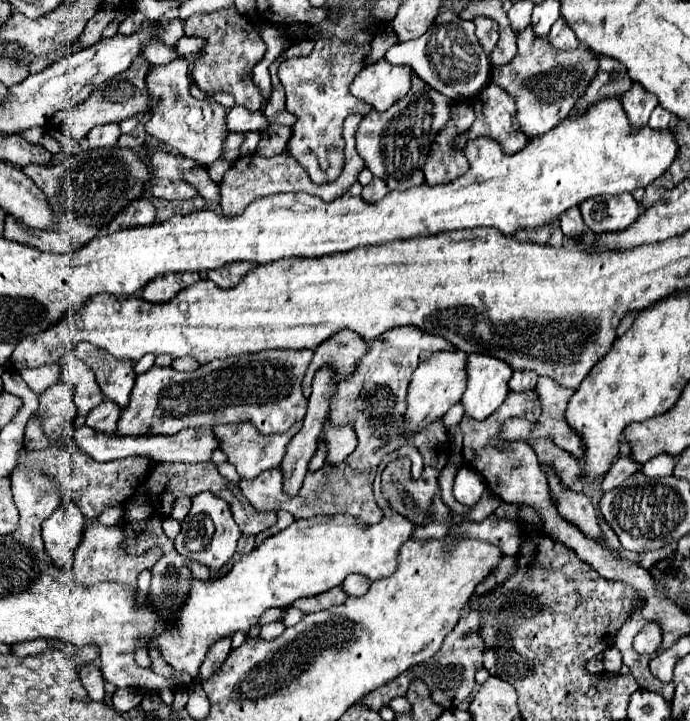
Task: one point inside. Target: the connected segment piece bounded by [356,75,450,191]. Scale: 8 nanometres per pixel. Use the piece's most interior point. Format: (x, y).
(394, 145)

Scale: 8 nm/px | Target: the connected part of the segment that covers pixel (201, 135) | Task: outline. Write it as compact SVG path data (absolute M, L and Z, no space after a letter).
M174 59L168 65L152 67L146 77L150 97L158 99L150 113L152 119L146 121L144 129L150 137L174 147L188 159L194 159L202 165L210 165L222 155L222 145L226 139L226 109L220 103L198 101L190 95L190 79L188 79L188 63L186 59Z

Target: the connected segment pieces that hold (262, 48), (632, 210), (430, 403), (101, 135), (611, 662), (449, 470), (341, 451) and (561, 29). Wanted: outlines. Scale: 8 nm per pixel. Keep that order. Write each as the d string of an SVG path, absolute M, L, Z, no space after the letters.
M230 7L230 11L222 9L210 15L196 13L188 17L184 21L184 33L186 37L200 37L206 41L206 45L202 47L202 55L194 61L192 69L192 77L198 89L202 89L204 93L214 93L214 91L232 93L236 97L236 105L242 105L250 111L260 111L264 99L258 87L252 81L242 81L242 75L250 71L266 53L266 45L260 39L256 25L248 17L240 15Z
M630 193L614 197L590 197L580 205L580 211L586 227L594 233L622 231L640 215L638 203Z
M438 351L428 361L422 361L418 365L406 393L406 413L404 413L406 435L416 435L432 421L442 419L444 413L454 403L458 403L458 397L462 397L462 389L466 387L466 369L462 369L464 357L466 353L462 351Z
M108 123L108 125L100 125L100 127L94 127L90 133L88 133L88 147L90 149L96 149L96 147L110 147L110 145L116 145L118 137L122 135L118 123Z
M610 647L604 651L604 669L608 673L618 673L622 667L622 655L618 653L616 647Z
M447 464L444 467L444 471L440 473L440 491L442 491L442 501L456 513L464 515L468 509L464 505L458 505L458 501L454 501L454 496L452 493L454 478L457 473L457 468L451 464Z
M328 419L320 431L320 437L326 443L326 465L338 465L342 463L358 445L356 433L352 425L332 425Z
M558 19L552 29L550 29L550 35L548 35L548 41L554 49L564 49L564 51L572 51L580 45L580 41L576 39L574 31L566 25L566 21Z

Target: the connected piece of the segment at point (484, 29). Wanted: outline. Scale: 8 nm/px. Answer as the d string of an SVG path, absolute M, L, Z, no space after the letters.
M478 17L478 21L474 25L476 25L478 43L482 45L486 55L490 55L494 45L496 45L496 41L498 41L498 25L496 25L496 21L490 21L486 17Z

